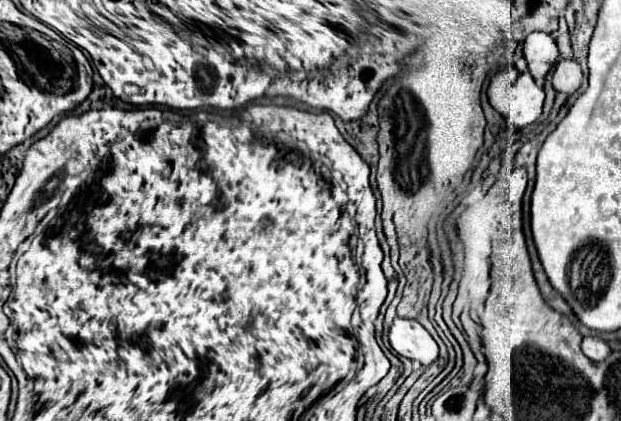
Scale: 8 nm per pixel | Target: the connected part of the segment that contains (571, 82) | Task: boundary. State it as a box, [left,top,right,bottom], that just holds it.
[552,59,582,95]

